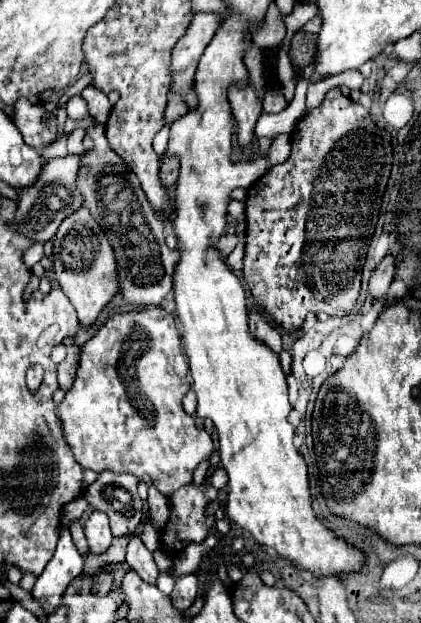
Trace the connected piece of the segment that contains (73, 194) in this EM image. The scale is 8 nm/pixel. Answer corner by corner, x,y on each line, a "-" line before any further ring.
68,154
64,158
48,160
44,164
44,168
40,170
40,180
36,180
36,184
32,184
32,188
18,190
16,232
20,232
22,236
28,236
28,240
32,240
32,242
44,244
58,232
58,228
66,216
80,210
80,206
84,202
76,188
80,160
82,160
82,156
78,156
78,154

